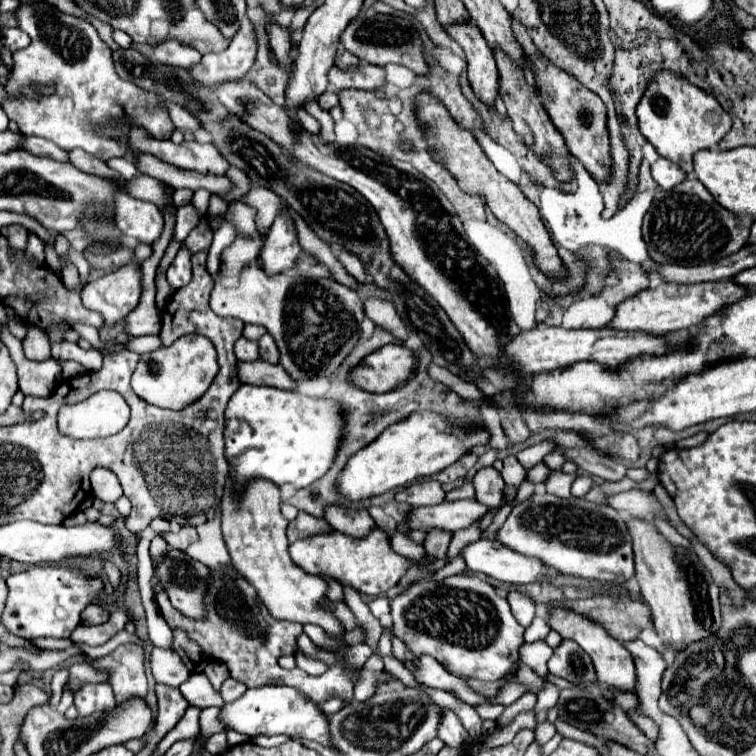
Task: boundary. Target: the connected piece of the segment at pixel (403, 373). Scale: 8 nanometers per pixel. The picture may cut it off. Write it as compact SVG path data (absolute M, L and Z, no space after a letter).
M386 344L356 364L354 370L350 370L348 382L354 388L382 394L406 380L416 366L418 358L408 348L402 344Z

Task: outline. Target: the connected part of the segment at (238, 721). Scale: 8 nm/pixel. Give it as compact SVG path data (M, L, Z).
M260 686L250 688L238 702L232 702L230 706L224 704L220 718L228 724L228 728L242 732L246 736L274 736L274 734L286 734L290 738L304 738L320 742L326 748L332 746L330 738L330 718L322 712L322 708L312 702L308 696L298 692L290 686Z

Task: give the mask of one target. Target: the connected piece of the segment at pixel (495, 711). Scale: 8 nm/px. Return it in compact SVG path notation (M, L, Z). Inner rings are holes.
M483 704L480 706L475 706L475 710L477 711L478 715L483 719L483 720L491 720L495 721L497 720L503 713L503 708L505 710L505 706L500 704L496 705L487 705Z

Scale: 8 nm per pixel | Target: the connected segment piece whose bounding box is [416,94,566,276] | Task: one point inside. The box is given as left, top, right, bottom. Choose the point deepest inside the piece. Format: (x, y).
(457, 148)

